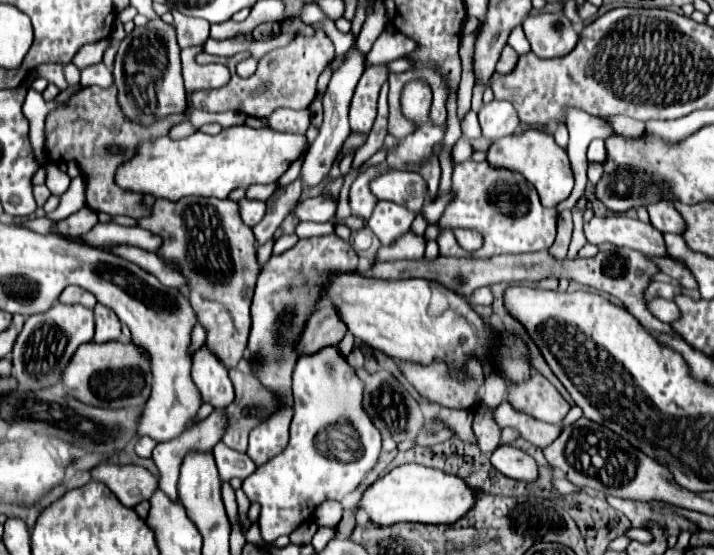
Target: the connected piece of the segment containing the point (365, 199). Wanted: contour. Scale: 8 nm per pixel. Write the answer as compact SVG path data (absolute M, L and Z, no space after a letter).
M372 164L368 166L364 172L358 174L358 178L354 180L352 188L350 188L350 206L352 206L352 212L362 216L364 220L368 220L368 216L372 214L378 198L372 194L370 190L370 182L374 180L374 174L382 174L386 170L390 170L388 164Z

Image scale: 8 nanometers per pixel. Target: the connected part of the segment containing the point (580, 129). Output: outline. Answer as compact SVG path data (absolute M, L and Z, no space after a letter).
M568 106L568 108L564 108L564 114L566 114L566 126L570 130L570 142L568 142L566 152L570 156L570 164L574 170L575 185L570 196L557 206L558 214L566 209L572 209L586 190L586 166L588 166L586 150L588 150L588 144L594 138L606 140L608 134L612 134L612 128L606 122L582 112L580 108Z

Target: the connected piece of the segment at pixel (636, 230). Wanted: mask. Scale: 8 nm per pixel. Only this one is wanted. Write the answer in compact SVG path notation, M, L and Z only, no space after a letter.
M626 216L592 218L590 224L584 224L584 232L590 244L610 242L614 246L626 246L644 252L646 256L668 258L662 232L640 220L632 220Z

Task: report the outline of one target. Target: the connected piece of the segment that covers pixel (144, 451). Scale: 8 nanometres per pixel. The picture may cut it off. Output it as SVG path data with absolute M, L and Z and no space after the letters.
M140 436L140 438L138 438L138 442L136 442L136 448L134 448L134 450L136 450L136 454L138 454L138 456L148 458L148 456L152 454L154 446L156 446L156 442L154 442L152 438L146 438L146 436L142 438L142 436Z

